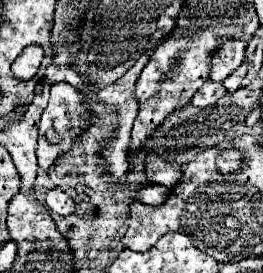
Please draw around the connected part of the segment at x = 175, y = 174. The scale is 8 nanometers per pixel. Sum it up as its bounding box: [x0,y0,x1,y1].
[145,152,181,188]

